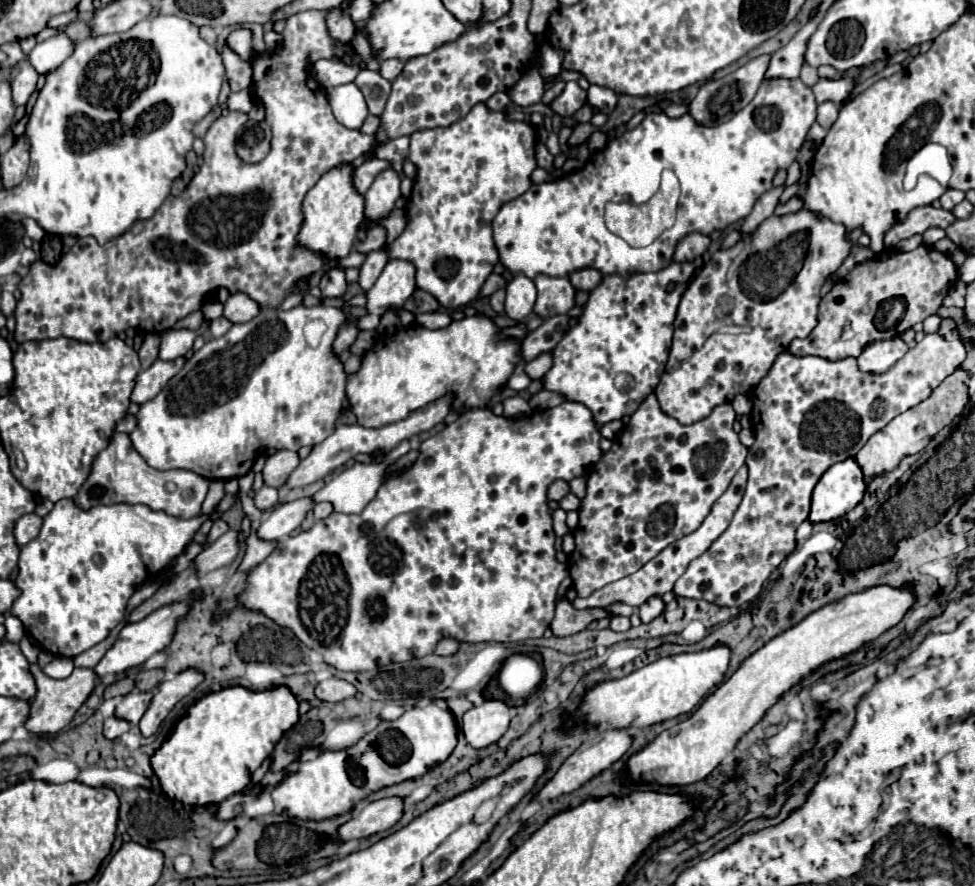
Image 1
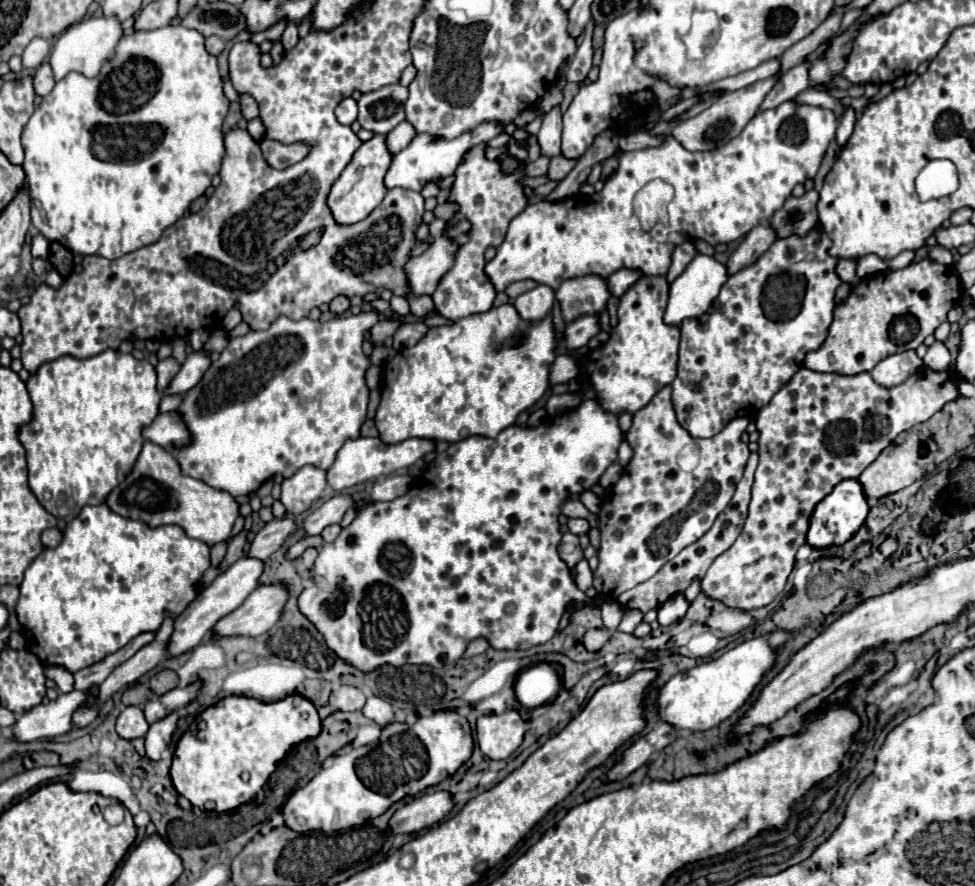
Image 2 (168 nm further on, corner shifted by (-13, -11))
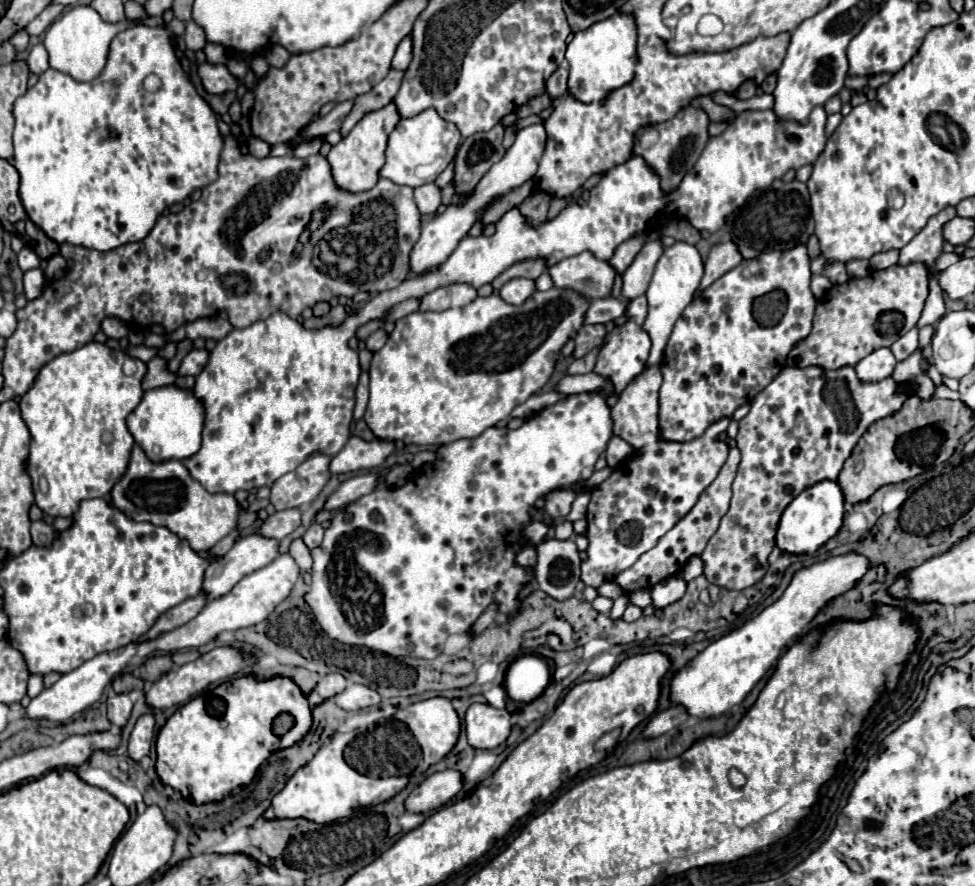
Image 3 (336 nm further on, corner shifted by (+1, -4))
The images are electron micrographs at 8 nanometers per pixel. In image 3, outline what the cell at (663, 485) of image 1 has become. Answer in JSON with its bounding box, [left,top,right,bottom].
[582,366,730,588]

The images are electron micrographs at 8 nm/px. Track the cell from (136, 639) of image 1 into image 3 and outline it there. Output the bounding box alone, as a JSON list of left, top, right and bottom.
[202,534,278,600]

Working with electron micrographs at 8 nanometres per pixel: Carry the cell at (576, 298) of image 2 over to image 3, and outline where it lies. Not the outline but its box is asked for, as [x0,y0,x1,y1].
[548,252,616,298]

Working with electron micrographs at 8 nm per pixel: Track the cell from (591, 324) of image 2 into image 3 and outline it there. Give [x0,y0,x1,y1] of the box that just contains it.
[584,298,626,324]

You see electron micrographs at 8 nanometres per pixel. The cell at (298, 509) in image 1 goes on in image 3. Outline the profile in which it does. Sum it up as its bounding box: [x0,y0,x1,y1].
[322,474,378,512]

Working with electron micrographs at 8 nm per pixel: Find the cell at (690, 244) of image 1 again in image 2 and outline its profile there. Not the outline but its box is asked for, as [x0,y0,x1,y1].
[666,243,696,283]

